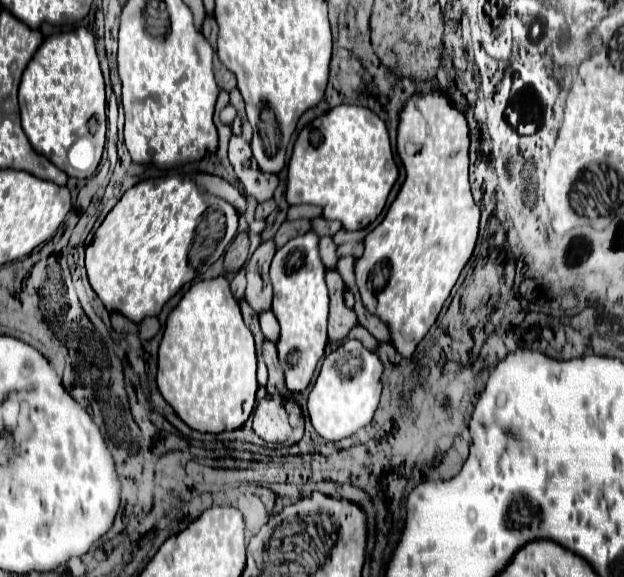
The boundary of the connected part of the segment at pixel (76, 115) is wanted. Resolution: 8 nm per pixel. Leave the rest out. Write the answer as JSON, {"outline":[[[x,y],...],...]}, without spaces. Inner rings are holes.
{"outline":[[[77,27],[69,33],[51,35],[39,45],[37,53],[33,55],[21,77],[19,107],[23,131],[37,153],[45,155],[55,167],[65,171],[69,177],[87,179],[97,170],[106,141],[105,83],[95,53],[95,37],[85,27]],[[87,135],[93,135],[95,143]]]}

